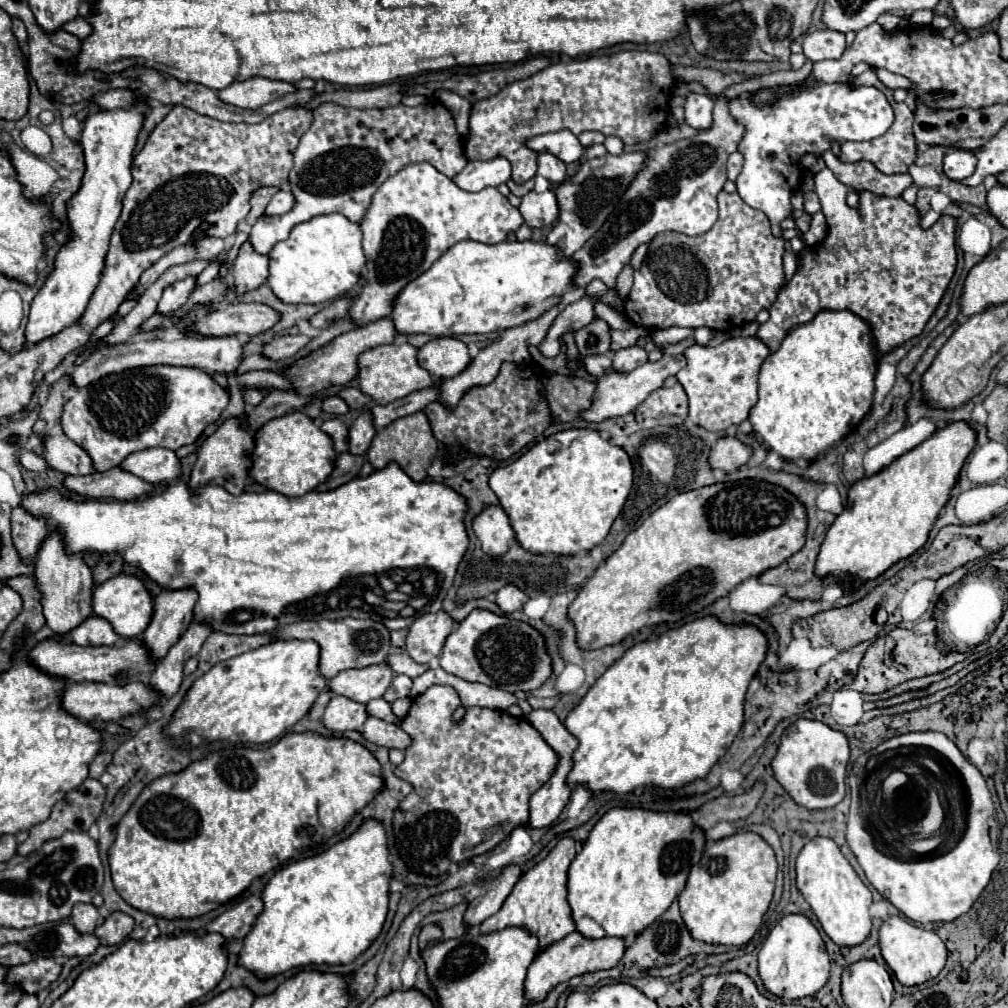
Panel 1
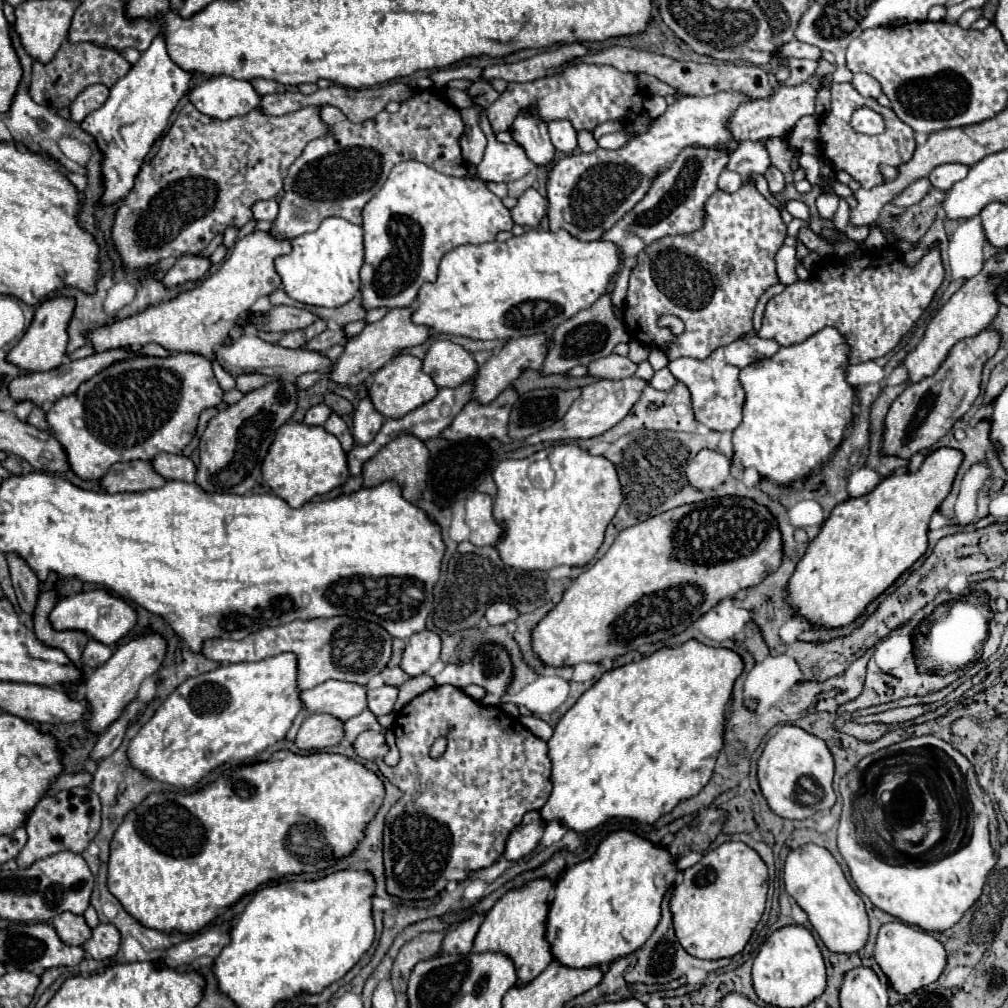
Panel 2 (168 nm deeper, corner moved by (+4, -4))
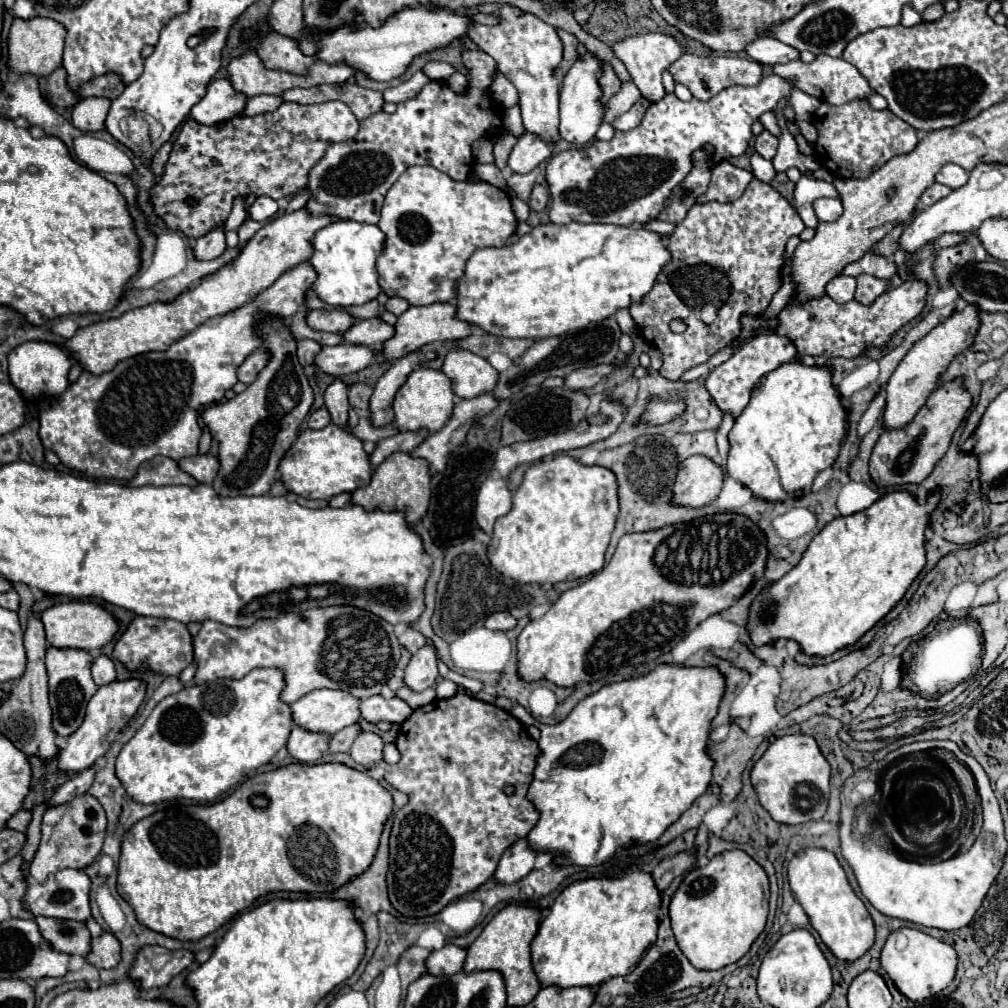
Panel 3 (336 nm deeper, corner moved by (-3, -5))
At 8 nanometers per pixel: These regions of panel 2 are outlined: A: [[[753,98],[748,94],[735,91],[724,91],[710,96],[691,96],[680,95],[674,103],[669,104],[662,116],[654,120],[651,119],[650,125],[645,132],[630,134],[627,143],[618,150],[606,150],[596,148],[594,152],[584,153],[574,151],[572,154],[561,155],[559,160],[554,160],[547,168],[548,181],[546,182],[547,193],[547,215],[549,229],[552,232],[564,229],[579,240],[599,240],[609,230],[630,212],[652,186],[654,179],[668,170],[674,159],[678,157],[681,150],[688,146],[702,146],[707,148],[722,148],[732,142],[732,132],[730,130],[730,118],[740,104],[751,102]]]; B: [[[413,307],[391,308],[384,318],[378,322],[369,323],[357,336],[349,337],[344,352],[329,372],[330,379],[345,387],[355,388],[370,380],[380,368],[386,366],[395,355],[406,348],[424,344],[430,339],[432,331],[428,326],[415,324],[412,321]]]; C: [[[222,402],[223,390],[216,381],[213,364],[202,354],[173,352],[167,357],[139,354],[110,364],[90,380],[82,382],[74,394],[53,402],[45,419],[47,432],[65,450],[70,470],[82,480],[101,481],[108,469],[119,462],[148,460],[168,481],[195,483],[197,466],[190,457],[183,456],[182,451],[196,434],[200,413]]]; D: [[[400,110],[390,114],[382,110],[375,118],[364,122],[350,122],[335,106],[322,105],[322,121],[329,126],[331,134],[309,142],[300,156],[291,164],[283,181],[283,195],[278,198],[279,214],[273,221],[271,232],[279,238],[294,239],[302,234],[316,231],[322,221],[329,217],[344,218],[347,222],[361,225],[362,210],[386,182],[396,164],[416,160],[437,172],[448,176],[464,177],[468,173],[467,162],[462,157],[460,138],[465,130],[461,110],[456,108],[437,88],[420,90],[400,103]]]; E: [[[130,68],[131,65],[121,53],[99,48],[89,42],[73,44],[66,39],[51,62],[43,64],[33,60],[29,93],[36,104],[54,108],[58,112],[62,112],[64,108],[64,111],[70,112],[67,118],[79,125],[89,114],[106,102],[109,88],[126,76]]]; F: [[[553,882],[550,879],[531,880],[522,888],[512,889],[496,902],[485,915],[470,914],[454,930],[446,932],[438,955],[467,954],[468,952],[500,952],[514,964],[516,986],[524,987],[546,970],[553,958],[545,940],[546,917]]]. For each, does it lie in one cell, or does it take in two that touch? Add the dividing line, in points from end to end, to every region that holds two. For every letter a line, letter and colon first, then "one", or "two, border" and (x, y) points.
A: one
B: one
C: two, border (181, 454), (162, 451), (150, 460)
D: one
E: two, border (108, 89), (102, 83), (88, 85), (71, 102), (67, 110)
F: two, border (483, 915), (479, 928), (473, 938), (471, 951)

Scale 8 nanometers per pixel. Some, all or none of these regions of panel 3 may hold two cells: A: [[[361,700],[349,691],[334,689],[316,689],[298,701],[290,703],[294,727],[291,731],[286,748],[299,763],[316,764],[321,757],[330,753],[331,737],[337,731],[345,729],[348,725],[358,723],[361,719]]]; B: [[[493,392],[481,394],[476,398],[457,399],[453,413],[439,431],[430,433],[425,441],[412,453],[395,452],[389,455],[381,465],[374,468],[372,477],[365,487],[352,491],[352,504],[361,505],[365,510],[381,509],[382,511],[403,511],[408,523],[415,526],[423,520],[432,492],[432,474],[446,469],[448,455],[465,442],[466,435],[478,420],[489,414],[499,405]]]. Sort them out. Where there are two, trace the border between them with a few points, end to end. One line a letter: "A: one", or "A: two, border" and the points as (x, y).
A: two, border (294, 724), (309, 730), (326, 732), (332, 735)
B: two, border (409, 454), (424, 458), (428, 462), (428, 469), (431, 474)

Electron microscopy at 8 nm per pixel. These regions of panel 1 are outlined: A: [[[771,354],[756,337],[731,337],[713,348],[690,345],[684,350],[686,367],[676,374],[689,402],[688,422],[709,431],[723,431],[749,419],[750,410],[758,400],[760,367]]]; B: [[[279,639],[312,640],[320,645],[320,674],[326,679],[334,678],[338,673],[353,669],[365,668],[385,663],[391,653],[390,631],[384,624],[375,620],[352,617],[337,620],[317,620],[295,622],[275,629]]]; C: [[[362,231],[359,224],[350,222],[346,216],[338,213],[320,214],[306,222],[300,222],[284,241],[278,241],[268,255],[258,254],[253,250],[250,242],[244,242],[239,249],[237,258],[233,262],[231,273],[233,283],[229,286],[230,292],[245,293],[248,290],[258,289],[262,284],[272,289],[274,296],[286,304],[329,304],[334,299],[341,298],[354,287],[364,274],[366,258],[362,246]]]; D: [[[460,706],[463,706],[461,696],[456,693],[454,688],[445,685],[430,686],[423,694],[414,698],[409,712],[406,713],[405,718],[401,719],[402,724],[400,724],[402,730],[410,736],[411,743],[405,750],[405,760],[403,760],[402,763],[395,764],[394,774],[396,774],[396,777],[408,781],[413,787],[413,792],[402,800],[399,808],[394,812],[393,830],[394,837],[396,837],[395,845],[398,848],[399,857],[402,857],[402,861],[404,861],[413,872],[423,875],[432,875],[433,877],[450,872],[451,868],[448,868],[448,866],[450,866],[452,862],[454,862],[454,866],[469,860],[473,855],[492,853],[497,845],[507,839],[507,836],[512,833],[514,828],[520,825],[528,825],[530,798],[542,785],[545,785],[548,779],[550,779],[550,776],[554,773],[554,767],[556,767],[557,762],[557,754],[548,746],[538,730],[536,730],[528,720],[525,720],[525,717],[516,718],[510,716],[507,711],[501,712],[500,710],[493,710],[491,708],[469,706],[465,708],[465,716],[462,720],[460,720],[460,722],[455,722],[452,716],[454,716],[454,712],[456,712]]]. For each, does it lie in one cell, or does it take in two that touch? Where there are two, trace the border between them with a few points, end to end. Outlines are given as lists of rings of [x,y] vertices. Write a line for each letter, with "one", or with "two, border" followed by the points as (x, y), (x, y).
A: one
B: one
C: two, border (267, 255), (268, 272), (265, 282)
D: one

